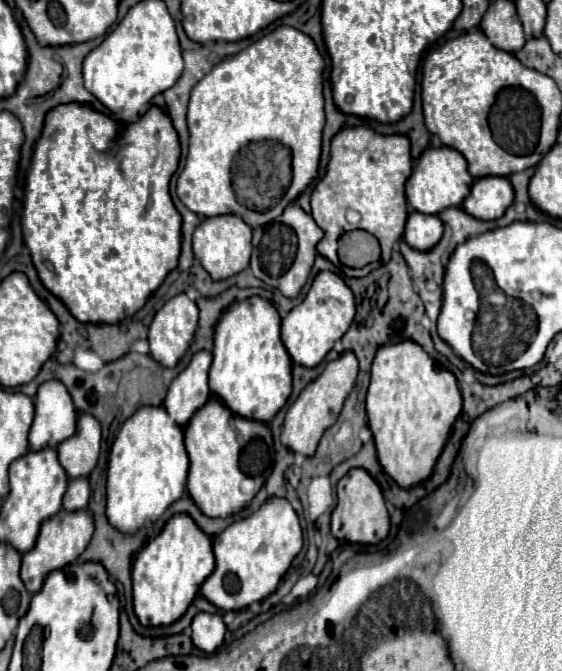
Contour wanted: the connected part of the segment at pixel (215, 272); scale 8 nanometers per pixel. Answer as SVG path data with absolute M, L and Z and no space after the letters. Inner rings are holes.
M233 214L205 218L193 232L193 254L213 280L225 280L239 274L249 266L251 260L251 228Z

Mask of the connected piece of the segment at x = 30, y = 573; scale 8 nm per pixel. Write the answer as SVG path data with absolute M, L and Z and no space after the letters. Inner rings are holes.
M61 510L57 516L45 520L35 546L27 554L23 554L23 560L21 560L21 580L25 588L29 588L31 594L39 592L49 572L61 570L73 564L85 552L91 536L93 536L93 518L87 510L81 510L81 512Z

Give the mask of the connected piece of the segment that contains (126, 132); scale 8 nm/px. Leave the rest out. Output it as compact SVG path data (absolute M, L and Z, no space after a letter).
M63 104L63 106L53 108L47 114L41 138L35 144L31 170L27 174L25 208L23 208L23 218L21 218L23 240L31 252L33 266L35 266L43 286L53 296L57 296L69 308L69 312L73 312L73 316L77 320L91 322L91 324L117 324L117 322L125 320L127 316L133 316L137 310L141 310L145 306L147 298L163 284L165 276L177 268L179 250L181 250L181 216L175 210L173 200L169 196L169 180L171 180L173 172L177 170L179 156L181 156L181 148L179 148L177 132L171 124L171 118L159 106L151 106L141 116L139 122L129 124L129 126L121 126L111 116L95 112L91 106L85 106L85 104Z

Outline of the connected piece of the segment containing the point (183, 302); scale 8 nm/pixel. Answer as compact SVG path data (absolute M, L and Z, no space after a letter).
M177 294L165 306L155 314L151 326L149 326L149 348L151 348L151 358L165 368L173 368L189 350L189 346L195 340L195 330L197 330L197 318L199 310L193 300L187 298L187 294Z

